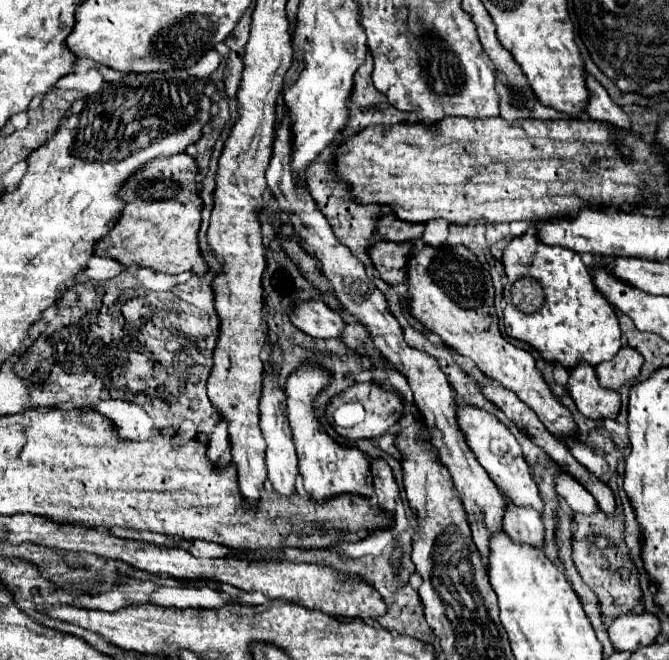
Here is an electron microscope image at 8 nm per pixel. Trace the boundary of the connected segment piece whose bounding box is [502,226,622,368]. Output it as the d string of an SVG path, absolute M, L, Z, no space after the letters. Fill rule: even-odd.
M530 226L522 236L514 236L506 244L502 252L502 264L510 280L504 288L504 326L510 338L528 342L546 360L560 362L564 368L572 368L580 360L596 366L600 362L612 360L618 354L622 348L618 316L610 302L596 290L586 264L574 250L542 244L536 226ZM524 276L534 278L544 288L544 304L532 314L520 312L510 300L512 284Z

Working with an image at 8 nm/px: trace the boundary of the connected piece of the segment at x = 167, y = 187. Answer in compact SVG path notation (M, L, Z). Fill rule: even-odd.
M186 152L156 160L148 164L144 172L138 172L136 178L128 180L124 186L122 200L126 206L112 232L96 244L96 256L110 256L124 266L138 264L166 274L192 270L198 276L204 276L208 264L198 244L202 198L198 184L194 182L196 176L198 164Z

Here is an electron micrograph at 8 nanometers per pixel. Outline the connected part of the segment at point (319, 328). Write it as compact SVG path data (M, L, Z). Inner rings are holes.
M310 300L292 312L292 322L314 338L340 338L346 322L322 300Z

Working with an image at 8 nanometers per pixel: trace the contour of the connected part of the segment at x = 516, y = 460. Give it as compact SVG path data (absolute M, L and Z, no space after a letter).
M458 402L456 418L458 418L460 432L464 434L464 440L468 442L468 448L474 452L474 456L484 466L484 470L490 474L490 478L500 488L500 492L508 500L512 500L512 504L522 506L522 508L534 508L538 514L542 514L544 502L542 502L542 498L538 494L538 486L536 486L536 482L532 478L530 466L524 460L522 448L516 442L516 438L512 436L512 432L500 420L496 420L496 416L488 414L486 410L482 410L482 408L474 406L474 404Z

